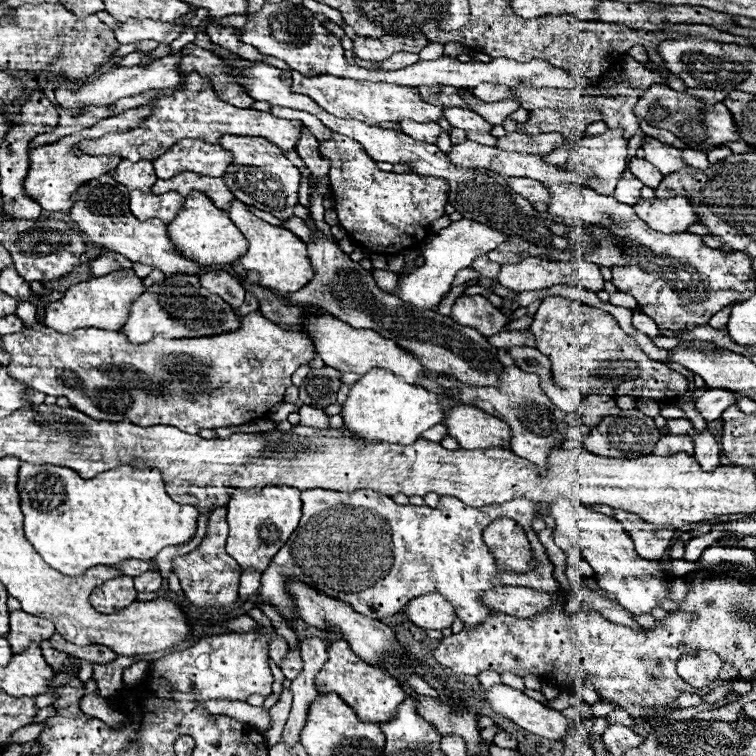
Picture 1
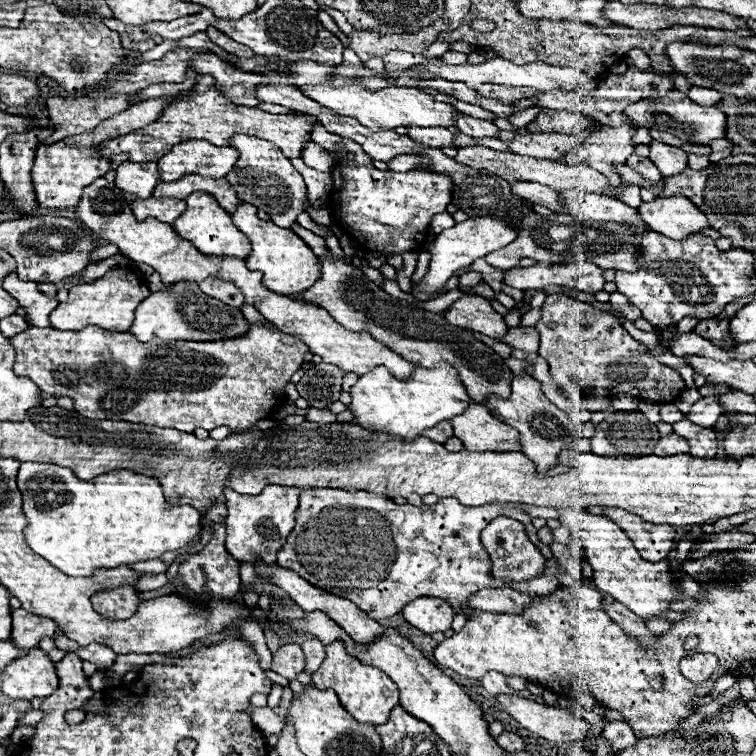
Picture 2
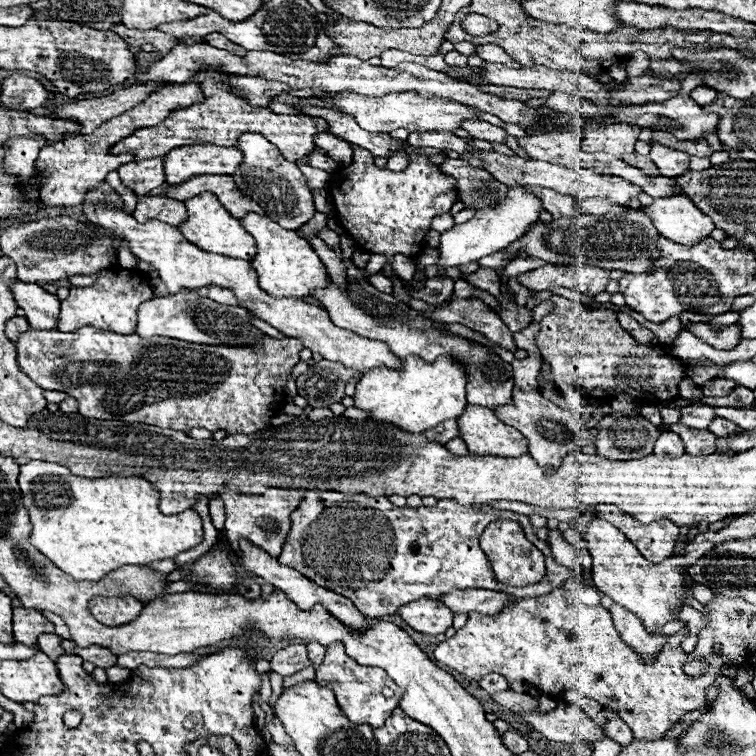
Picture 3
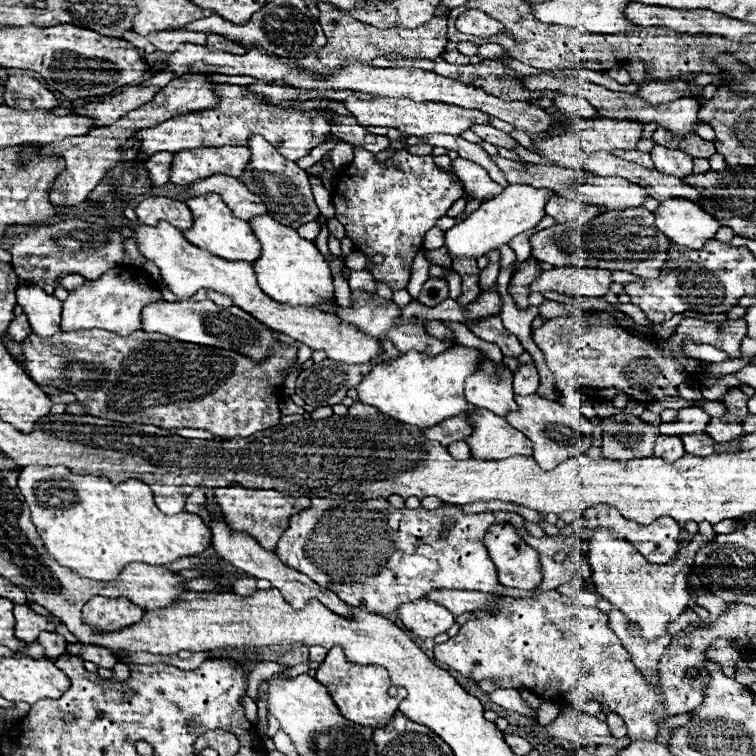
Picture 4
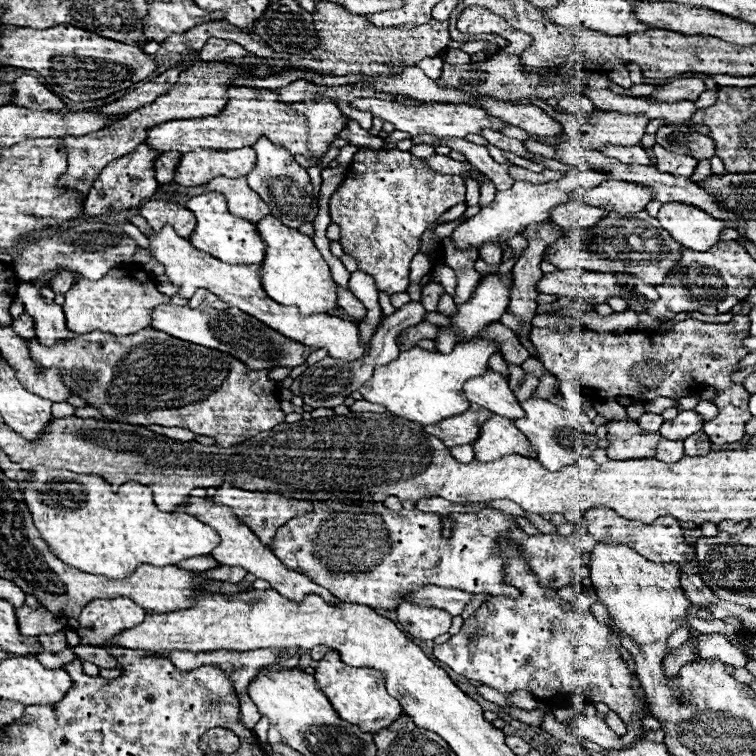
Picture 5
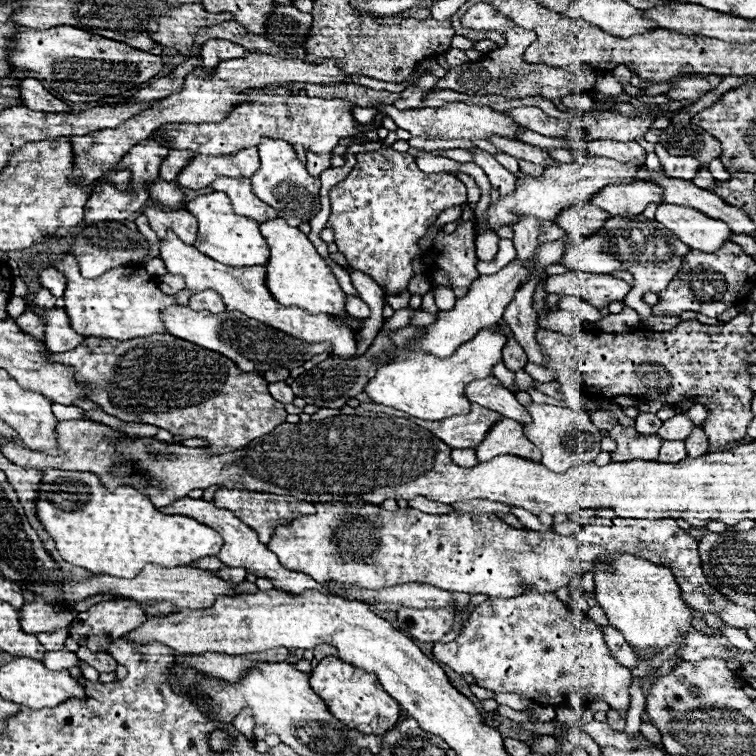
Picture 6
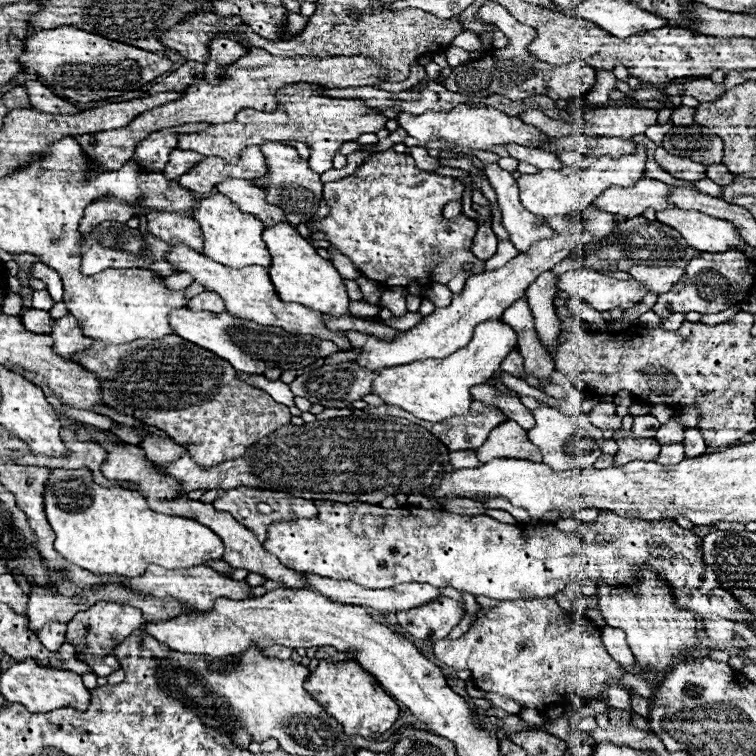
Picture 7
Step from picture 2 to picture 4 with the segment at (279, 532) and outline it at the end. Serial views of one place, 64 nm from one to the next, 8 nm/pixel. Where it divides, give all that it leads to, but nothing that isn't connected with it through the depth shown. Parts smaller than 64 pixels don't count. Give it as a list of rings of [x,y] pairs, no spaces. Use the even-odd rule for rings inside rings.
[[[230,486],[230,488],[216,488],[214,490],[218,506],[222,508],[224,520],[228,522],[232,532],[246,532],[250,534],[262,548],[268,552],[276,550],[276,544],[280,536],[288,528],[288,520],[292,514],[308,508],[310,500],[304,496],[282,496],[278,490],[246,490],[240,486]]]

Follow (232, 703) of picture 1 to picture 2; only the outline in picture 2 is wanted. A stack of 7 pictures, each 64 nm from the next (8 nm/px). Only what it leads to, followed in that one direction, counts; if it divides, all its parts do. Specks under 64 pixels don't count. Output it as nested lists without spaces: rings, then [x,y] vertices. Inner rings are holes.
[[[250,706],[250,708],[246,710],[246,714],[250,716],[252,724],[254,724],[256,728],[260,728],[264,734],[280,734],[282,728],[284,728],[284,724],[280,722],[280,718],[278,718],[268,706],[264,706],[264,708],[254,708],[254,706]]]

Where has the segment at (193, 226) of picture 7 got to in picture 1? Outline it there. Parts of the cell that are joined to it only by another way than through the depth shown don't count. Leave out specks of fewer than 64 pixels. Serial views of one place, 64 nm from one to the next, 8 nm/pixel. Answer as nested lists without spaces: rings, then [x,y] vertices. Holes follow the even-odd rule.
[[[140,190],[130,192],[130,210],[138,220],[158,218],[162,222],[168,222],[172,216],[176,216],[180,204],[184,204],[184,198],[176,192],[166,192],[162,196],[144,194]]]

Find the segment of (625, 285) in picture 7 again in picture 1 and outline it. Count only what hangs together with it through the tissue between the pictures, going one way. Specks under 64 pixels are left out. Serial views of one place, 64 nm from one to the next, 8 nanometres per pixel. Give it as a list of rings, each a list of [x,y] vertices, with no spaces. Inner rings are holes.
[[[528,256],[516,264],[502,264],[496,280],[500,286],[510,288],[514,292],[540,290],[540,288],[550,288],[554,284],[578,284],[580,288],[598,292],[604,286],[604,278],[600,274],[600,268],[592,262],[586,262],[586,260],[574,260],[574,262],[558,262],[556,260],[556,262],[552,262],[552,260],[542,260],[536,256]]]

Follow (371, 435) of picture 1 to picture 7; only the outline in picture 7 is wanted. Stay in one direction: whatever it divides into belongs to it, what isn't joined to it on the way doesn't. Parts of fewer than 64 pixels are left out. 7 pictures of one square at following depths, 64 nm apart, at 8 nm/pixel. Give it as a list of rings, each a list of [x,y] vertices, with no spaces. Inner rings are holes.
[[[490,320],[480,324],[474,330],[472,340],[456,350],[448,358],[426,358],[416,360],[412,364],[392,366],[378,370],[376,380],[372,382],[372,394],[380,396],[384,404],[398,406],[410,414],[414,414],[420,420],[428,422],[442,422],[452,416],[466,414],[470,410],[470,388],[476,384],[482,384],[494,376],[494,372],[500,368],[500,362],[504,356],[516,346],[516,336],[508,324],[502,320]]]

